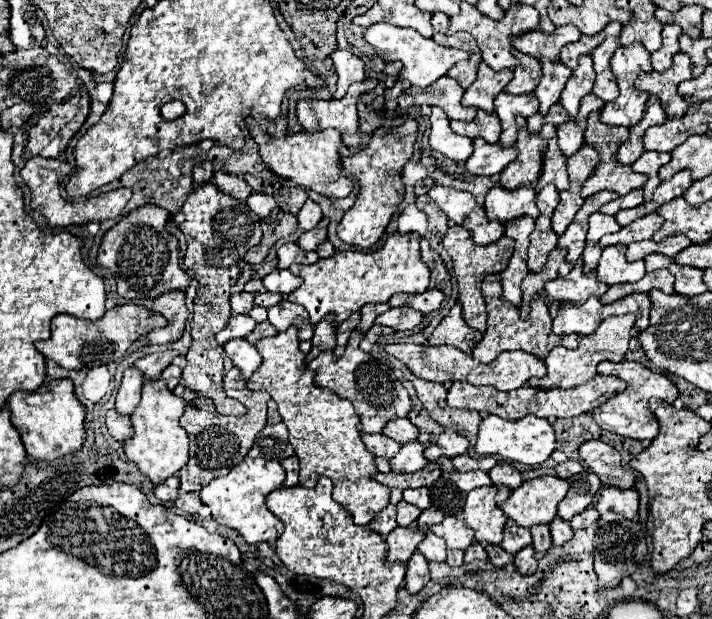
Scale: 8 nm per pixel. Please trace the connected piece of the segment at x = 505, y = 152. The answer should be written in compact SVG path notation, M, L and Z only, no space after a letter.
M475 138L473 142L475 142L475 152L465 162L465 166L471 174L497 176L511 160L517 158L517 148L515 146L503 148L499 142L489 144L483 138Z

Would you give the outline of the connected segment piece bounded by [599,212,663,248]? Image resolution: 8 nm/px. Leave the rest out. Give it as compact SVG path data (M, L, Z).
M657 212L647 214L635 222L631 222L629 226L623 226L619 232L615 234L605 234L599 244L601 248L605 246L613 246L613 244L631 244L631 242L639 242L639 240L649 240L659 228L661 228L663 220Z

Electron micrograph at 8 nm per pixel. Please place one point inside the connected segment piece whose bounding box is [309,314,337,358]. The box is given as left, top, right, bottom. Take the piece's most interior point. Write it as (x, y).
(324, 339)

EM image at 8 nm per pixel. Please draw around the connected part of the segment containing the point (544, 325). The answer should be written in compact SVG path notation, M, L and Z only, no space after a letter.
M489 274L483 280L481 290L483 290L485 302L487 302L487 330L485 330L483 340L473 350L473 358L477 362L493 362L505 350L523 350L523 352L529 352L529 354L533 354L533 356L543 360L555 346L577 348L577 344L579 344L579 336L577 334L557 336L557 334L551 332L551 316L549 316L549 308L547 308L543 298L537 298L537 302L531 304L529 318L521 322L519 310L513 304L501 300L501 282L499 282L497 274Z

